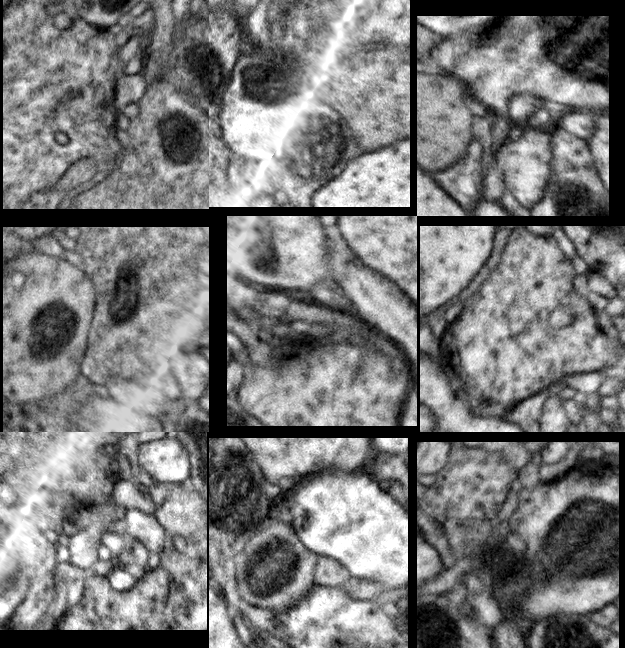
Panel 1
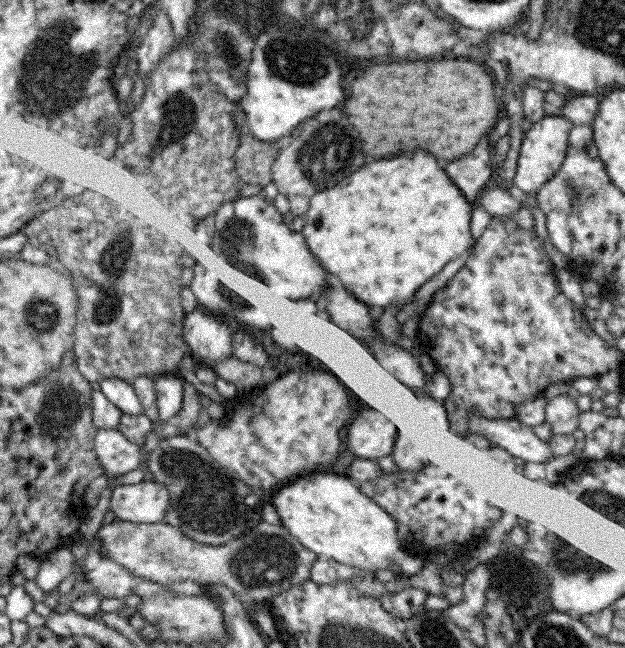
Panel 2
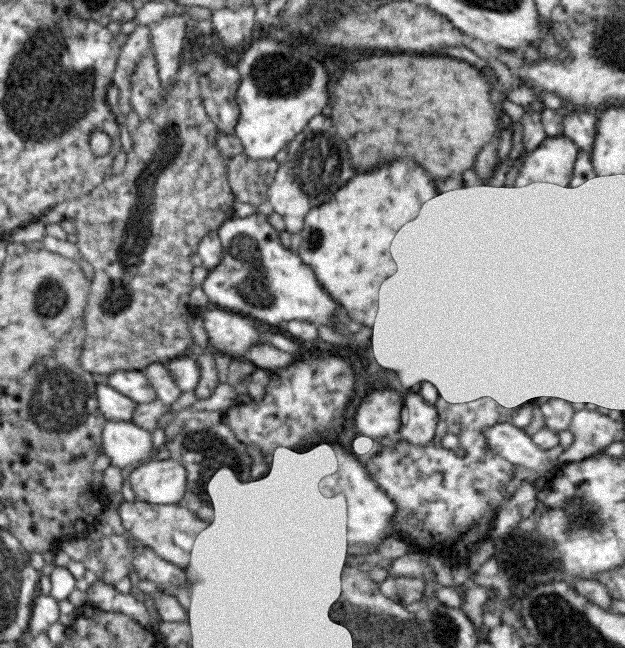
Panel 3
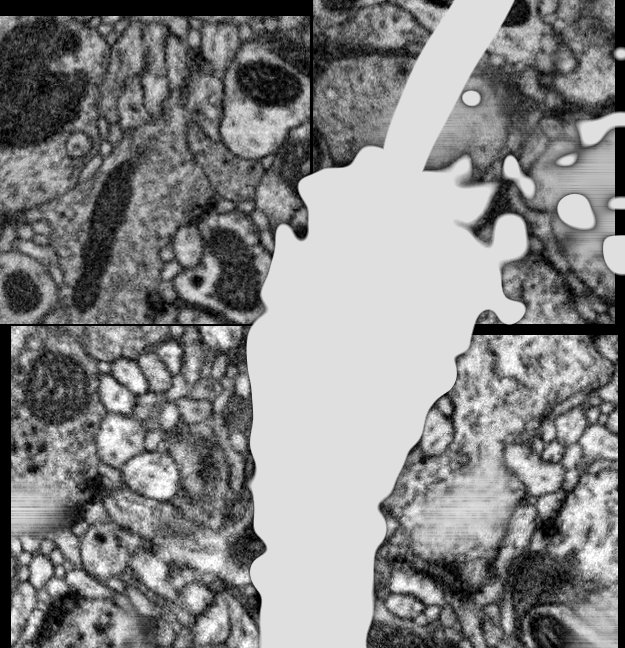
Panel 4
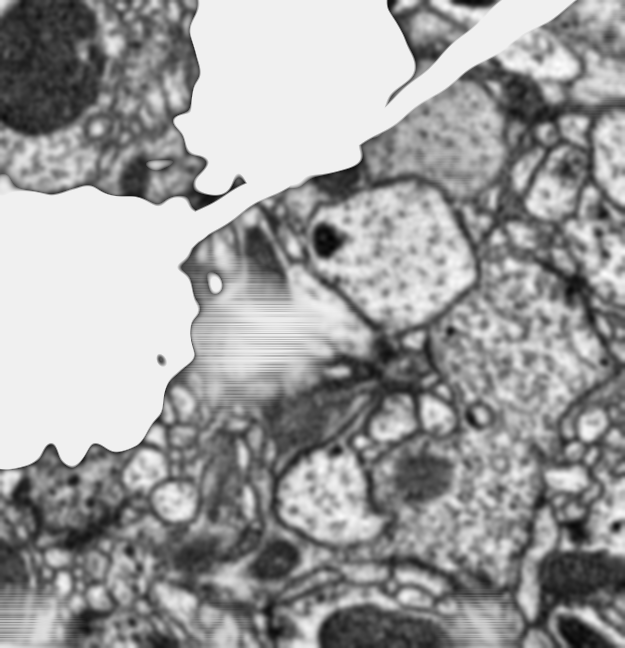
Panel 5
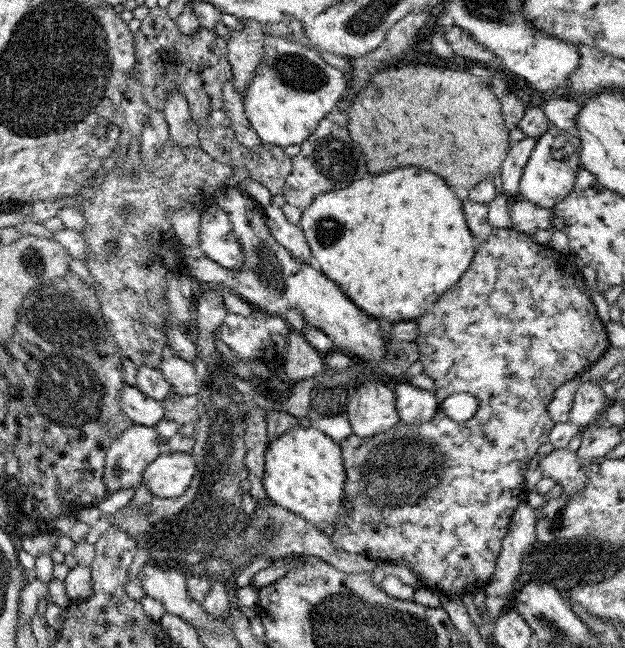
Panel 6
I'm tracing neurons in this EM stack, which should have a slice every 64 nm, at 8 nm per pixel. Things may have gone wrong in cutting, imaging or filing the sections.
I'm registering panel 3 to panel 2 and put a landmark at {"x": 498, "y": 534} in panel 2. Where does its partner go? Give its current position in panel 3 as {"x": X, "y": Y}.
{"x": 499, "y": 510}

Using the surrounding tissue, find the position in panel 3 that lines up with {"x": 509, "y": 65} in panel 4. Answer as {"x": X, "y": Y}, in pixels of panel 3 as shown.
{"x": 502, "y": 54}

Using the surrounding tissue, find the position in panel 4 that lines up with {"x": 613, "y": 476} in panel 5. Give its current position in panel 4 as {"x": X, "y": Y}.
{"x": 590, "y": 475}

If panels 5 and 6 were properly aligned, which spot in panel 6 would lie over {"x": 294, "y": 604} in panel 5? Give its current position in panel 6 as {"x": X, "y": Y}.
{"x": 284, "y": 584}

